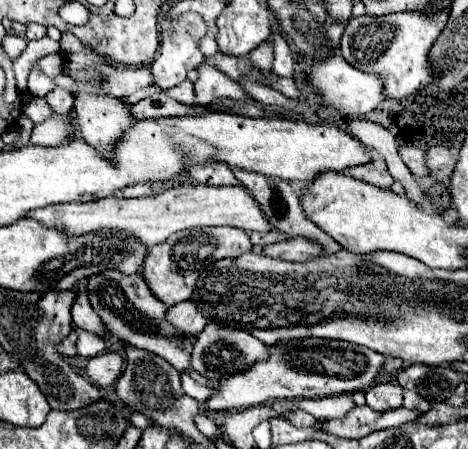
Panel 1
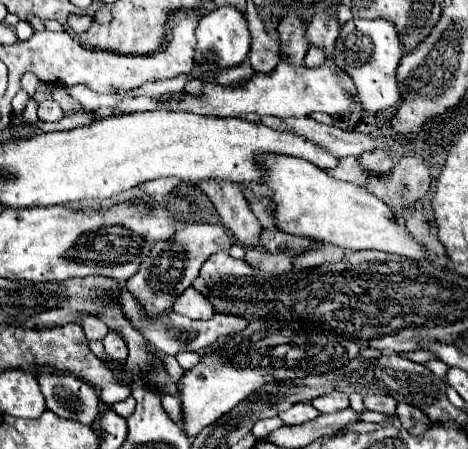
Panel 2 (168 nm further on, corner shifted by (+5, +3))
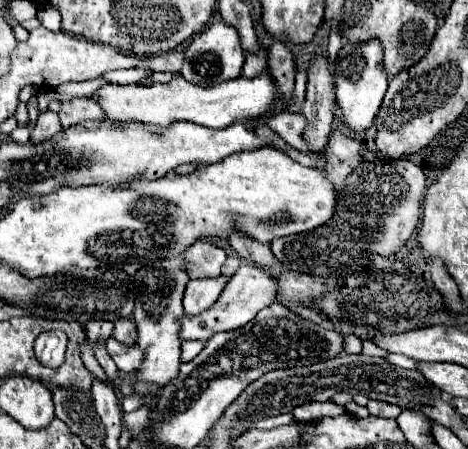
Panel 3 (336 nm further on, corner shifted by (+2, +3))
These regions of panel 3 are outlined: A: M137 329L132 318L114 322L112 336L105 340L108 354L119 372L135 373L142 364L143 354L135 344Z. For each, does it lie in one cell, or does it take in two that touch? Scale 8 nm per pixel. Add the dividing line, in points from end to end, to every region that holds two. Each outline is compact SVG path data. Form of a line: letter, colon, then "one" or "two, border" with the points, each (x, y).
A: two, border (112, 336), (118, 343), (126, 346), (132, 346), (134, 343)

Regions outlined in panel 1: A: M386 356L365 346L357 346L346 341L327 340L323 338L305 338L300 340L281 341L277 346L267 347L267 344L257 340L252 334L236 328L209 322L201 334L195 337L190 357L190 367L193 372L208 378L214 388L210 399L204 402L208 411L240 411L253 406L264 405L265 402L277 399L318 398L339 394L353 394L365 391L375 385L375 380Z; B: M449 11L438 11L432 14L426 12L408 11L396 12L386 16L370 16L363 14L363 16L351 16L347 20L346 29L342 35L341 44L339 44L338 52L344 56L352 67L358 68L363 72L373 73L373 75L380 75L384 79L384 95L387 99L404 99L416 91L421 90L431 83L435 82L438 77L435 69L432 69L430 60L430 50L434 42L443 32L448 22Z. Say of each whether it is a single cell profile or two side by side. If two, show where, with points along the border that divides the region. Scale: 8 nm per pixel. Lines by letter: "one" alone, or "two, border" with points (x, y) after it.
A: two, border (269, 347), (269, 355), (266, 359), (256, 361), (244, 371), (226, 376), (214, 388)
B: one

